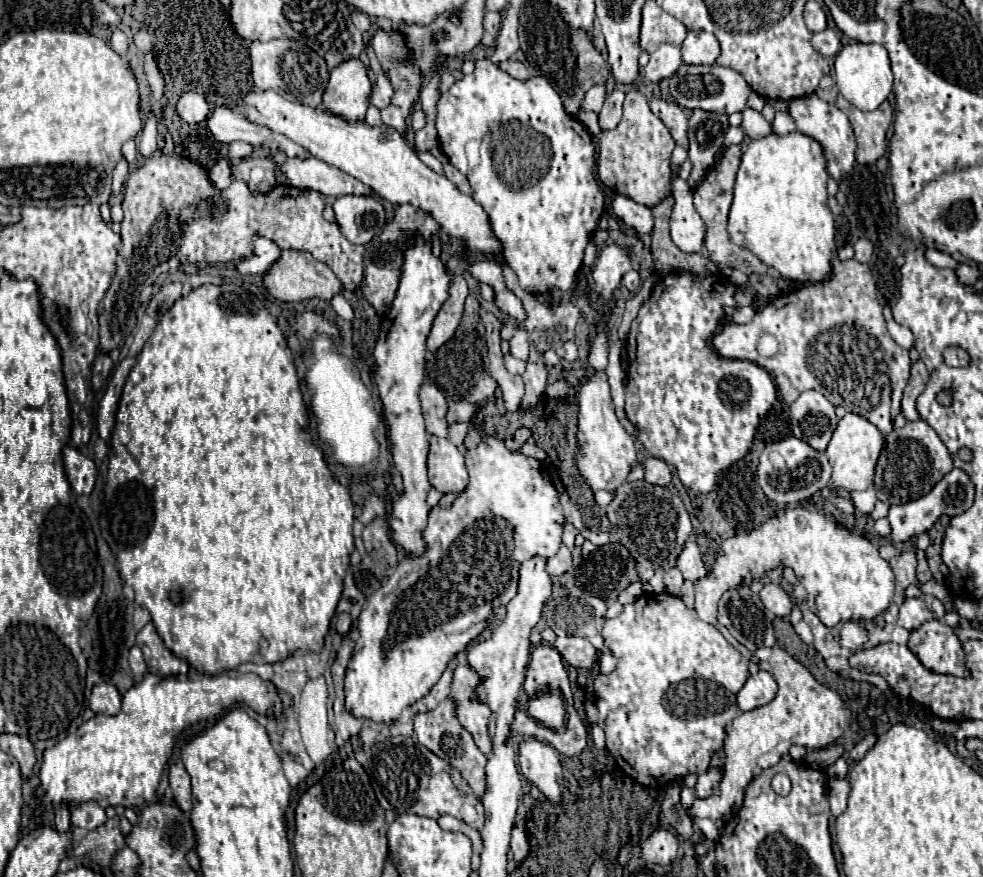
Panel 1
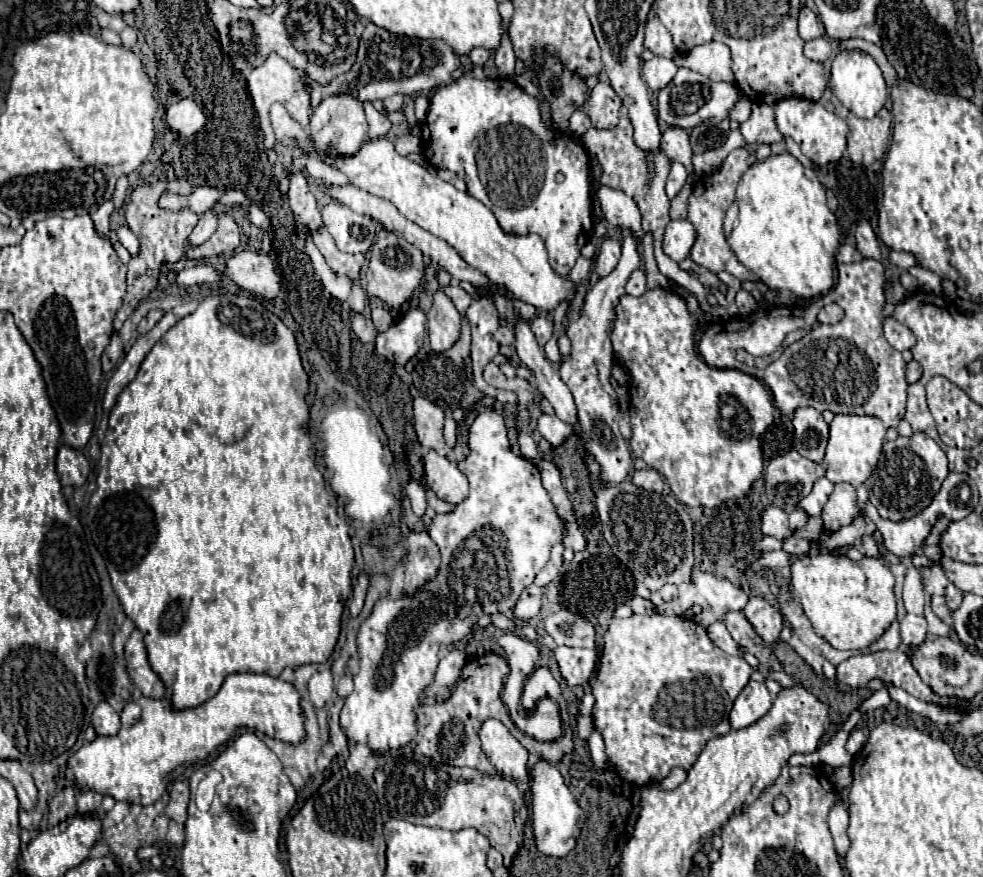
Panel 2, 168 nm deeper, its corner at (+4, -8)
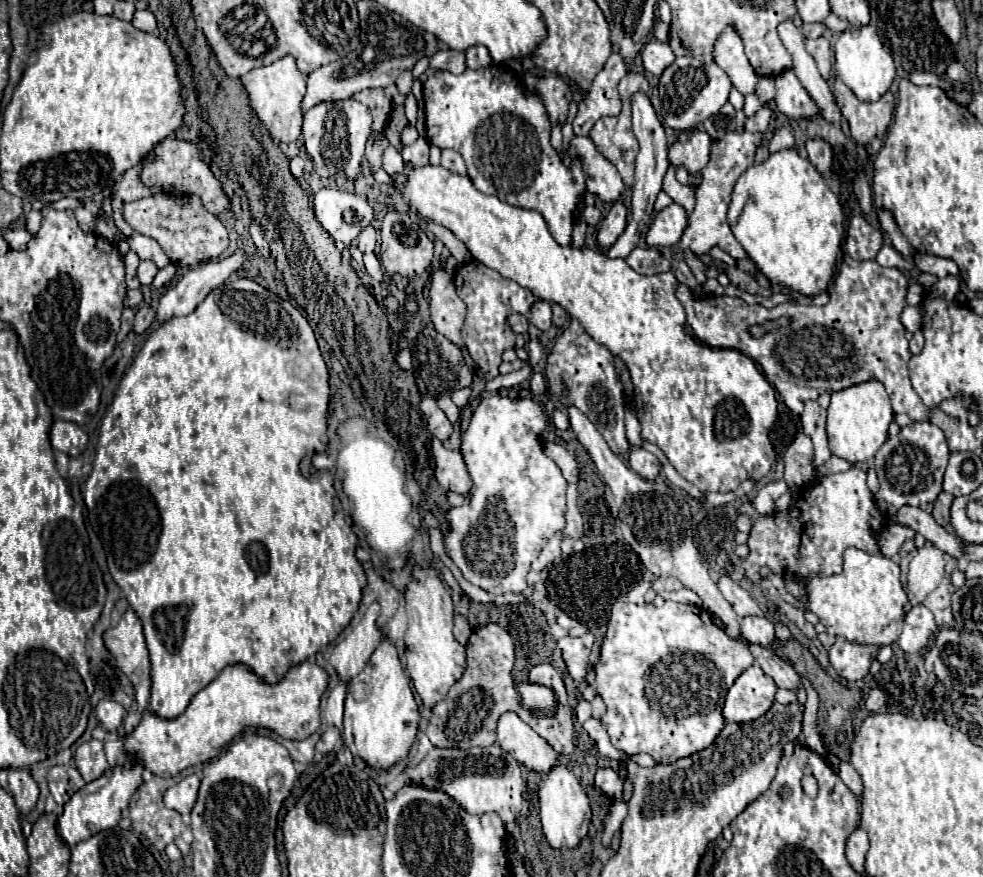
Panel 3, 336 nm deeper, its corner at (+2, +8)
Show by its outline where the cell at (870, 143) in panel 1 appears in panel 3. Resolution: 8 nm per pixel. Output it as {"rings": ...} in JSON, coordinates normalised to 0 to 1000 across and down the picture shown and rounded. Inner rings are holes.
{"rings":[[[902,105],[892,116],[874,116],[864,114],[860,112],[860,107],[856,107],[851,112],[851,119],[864,139],[868,160],[872,164],[884,164],[890,155],[900,153],[908,135],[910,112],[906,105]]]}

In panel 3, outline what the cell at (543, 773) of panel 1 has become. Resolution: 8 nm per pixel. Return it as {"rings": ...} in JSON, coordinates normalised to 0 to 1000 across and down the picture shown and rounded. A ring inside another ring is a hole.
{"rings":[[[567,871],[563,873],[552,889],[548,892],[548,930],[552,940],[552,951],[561,967],[585,967],[591,958],[591,942],[595,935],[601,934],[600,912],[585,887],[585,883],[575,873]]]}

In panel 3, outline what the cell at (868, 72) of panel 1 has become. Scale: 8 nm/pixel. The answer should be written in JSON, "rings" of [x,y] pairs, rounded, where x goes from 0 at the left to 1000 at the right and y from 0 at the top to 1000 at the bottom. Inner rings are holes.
{"rings":[[[888,30],[860,34],[849,48],[849,87],[878,116],[894,114],[910,91],[910,71]]]}

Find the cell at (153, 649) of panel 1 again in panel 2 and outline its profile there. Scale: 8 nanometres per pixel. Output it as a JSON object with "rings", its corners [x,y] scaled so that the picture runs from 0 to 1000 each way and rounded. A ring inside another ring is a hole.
{"rings":[[[135,718],[135,723],[131,725],[127,734],[127,762],[137,784],[141,784],[145,794],[154,794],[158,798],[168,796],[168,782],[150,755],[145,723],[141,718]]]}

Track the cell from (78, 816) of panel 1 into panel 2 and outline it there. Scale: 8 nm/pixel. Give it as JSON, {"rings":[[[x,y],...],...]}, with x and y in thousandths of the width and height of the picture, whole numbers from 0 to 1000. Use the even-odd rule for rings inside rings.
{"rings":[[[78,903],[78,926],[86,928],[86,926],[99,926],[103,919],[105,905],[101,903]]]}

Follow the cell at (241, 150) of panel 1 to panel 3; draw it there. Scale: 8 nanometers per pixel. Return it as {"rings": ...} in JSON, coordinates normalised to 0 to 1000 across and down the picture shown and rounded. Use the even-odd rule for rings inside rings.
{"rings":[[[292,62],[292,64],[284,66],[284,68],[280,68],[278,73],[257,78],[245,91],[247,91],[249,100],[251,100],[257,125],[261,128],[263,137],[274,148],[276,157],[280,162],[288,162],[288,164],[302,162],[306,157],[306,146],[308,146],[306,116],[308,116],[308,109],[310,109],[310,84],[304,82],[298,64]]]}

